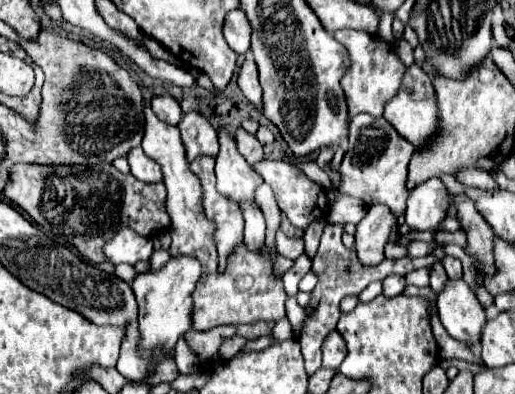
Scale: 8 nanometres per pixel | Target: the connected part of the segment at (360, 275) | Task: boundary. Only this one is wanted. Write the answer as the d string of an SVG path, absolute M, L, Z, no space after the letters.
M327 224L325 230L323 230L323 236L321 236L321 244L319 244L319 250L317 254L313 256L311 270L315 272L317 278L319 278L319 284L317 288L311 292L310 301L305 308L305 324L303 324L303 330L301 330L301 336L307 338L311 336L311 340L299 340L301 344L301 352L303 352L303 358L305 358L305 368L307 368L307 374L311 376L315 370L321 368L321 342L323 338L335 330L337 326L337 320L341 316L339 312L339 302L349 296L349 294L359 294L363 292L371 282L375 280L383 280L387 274L395 272L395 274L401 274L405 276L409 270L417 270L417 268L423 268L423 266L431 266L433 262L437 262L437 258L433 256L423 256L423 258L385 258L381 264L377 266L363 266L357 258L357 252L355 250L347 250L341 242L341 224Z

